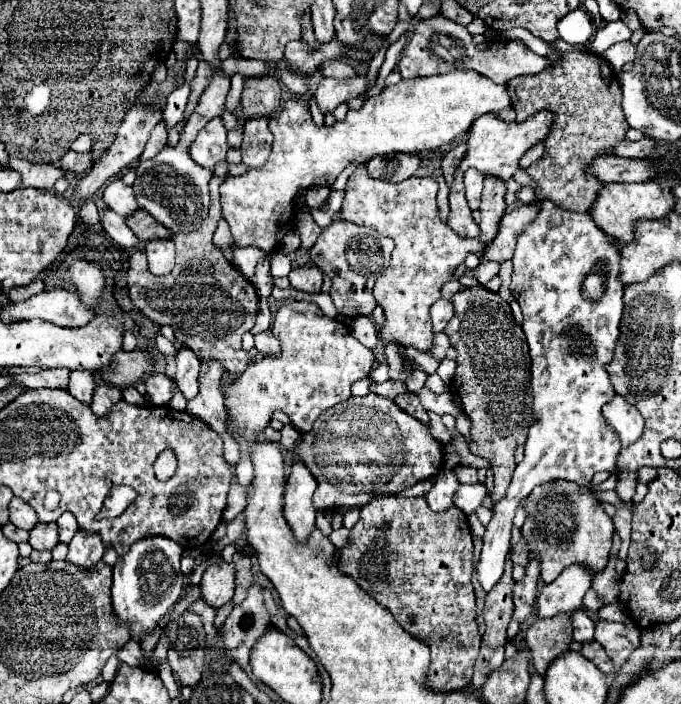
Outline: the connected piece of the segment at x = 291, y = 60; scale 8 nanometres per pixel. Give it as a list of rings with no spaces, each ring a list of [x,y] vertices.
[[[301,39],[299,41],[291,41],[287,47],[285,47],[285,61],[291,69],[299,71],[299,73],[313,73],[317,71],[317,67],[325,61],[321,61],[317,55],[315,55],[315,49],[317,45],[309,45],[309,43],[303,43]]]

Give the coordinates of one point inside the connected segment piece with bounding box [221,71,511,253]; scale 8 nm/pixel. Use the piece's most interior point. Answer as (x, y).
(417, 115)

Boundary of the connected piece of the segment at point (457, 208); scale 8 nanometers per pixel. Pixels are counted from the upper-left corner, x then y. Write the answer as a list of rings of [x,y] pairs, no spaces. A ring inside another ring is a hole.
[[[457,169],[453,175],[453,185],[449,189],[449,227],[463,237],[477,237],[479,225],[471,217],[471,209],[465,199],[463,173]]]

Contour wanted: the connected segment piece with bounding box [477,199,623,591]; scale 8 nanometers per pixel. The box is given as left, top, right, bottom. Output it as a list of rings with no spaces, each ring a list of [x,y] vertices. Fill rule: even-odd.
[[[541,199],[541,209],[531,225],[523,227],[523,233],[517,239],[513,255],[513,277],[511,293],[523,309],[523,331],[529,343],[531,355],[531,391],[533,391],[533,425],[529,427],[529,437],[525,443],[525,457],[515,467],[511,485],[507,487],[505,499],[501,499],[493,517],[487,525],[481,561],[477,567],[477,579],[485,591],[497,585],[503,575],[503,565],[509,553],[509,539],[513,517],[521,501],[533,491],[533,487],[547,481],[573,481],[577,485],[589,485],[597,471],[615,471],[617,455],[621,449],[619,435],[611,431],[607,421],[601,415],[601,407],[613,399],[615,391],[605,371],[605,363],[613,357],[613,347],[619,339],[619,319],[623,315],[623,283],[619,281],[619,251],[591,219],[589,213],[563,211],[555,207],[549,199]],[[591,273],[601,273],[605,279],[605,297],[585,299],[581,295],[581,283]]]

